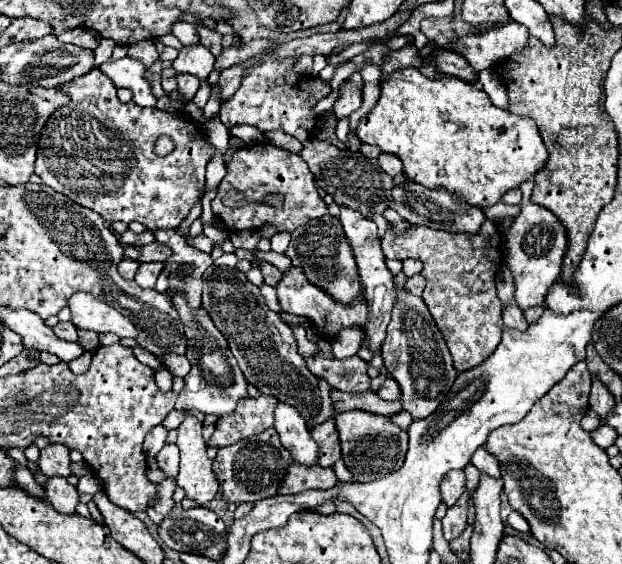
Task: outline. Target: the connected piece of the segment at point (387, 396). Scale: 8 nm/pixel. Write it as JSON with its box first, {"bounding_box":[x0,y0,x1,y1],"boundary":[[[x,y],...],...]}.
{"bounding_box":[377,378,401,400],"boundary":[[[387,378],[383,382],[383,386],[377,390],[377,394],[383,398],[383,400],[399,400],[401,398],[401,390],[397,388],[397,382],[393,378]]]}

